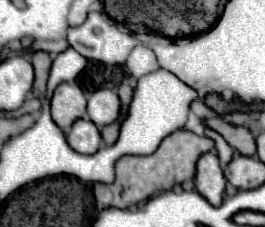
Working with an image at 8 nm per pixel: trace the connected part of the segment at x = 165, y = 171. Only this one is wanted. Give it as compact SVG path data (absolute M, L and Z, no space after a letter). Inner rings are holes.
M179 129L171 135L167 135L159 149L153 155L147 157L121 157L115 167L119 169L119 177L111 185L103 183L93 183L91 191L97 201L97 209L107 209L107 207L119 207L119 209L129 209L149 197L155 197L163 191L173 189L175 185L181 185L189 179L195 177L195 163L197 159L213 149L213 141L209 137L199 137L191 131Z

